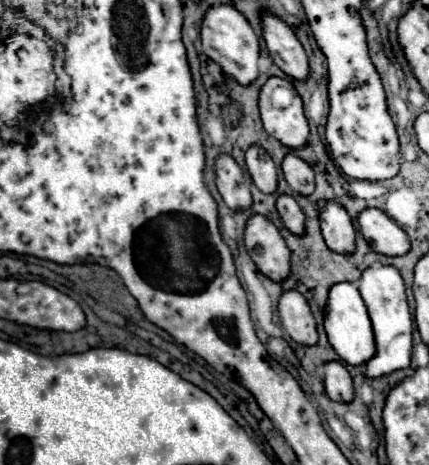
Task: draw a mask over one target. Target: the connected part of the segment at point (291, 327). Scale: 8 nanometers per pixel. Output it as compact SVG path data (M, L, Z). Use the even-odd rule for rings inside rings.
M296 289L282 293L278 301L278 315L282 327L294 341L302 345L314 345L314 341L318 341L316 321L312 317L312 311L302 293L298 293Z

